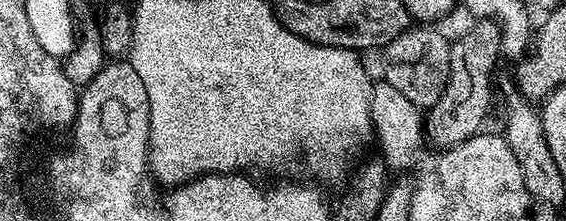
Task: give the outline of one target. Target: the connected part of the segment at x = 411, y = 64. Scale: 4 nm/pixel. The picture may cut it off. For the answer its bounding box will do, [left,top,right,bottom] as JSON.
[382,25,451,109]

